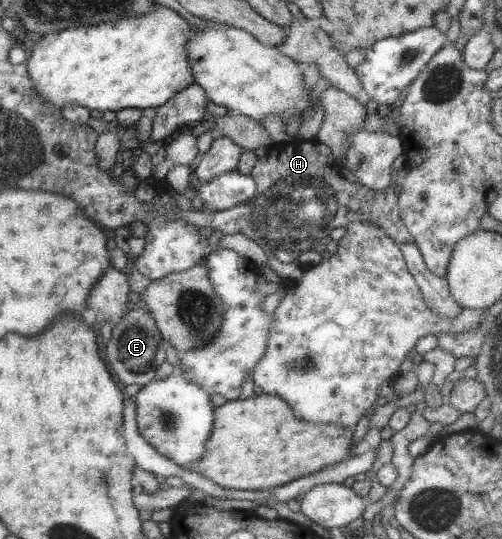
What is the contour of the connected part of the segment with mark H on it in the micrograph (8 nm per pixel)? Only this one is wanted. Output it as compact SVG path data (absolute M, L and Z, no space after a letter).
M294 138L290 141L281 141L272 143L262 157L256 159L255 165L251 170L250 176L256 183L256 192L252 199L245 203L220 211L211 212L202 208L185 212L179 210L181 219L185 219L195 227L209 227L212 231L221 231L222 235L233 235L233 233L243 233L247 239L251 239L257 245L268 245L269 249L281 248L283 251L299 253L296 261L301 264L319 264L322 261L321 255L315 251L309 250L309 247L315 242L327 240L330 231L337 227L347 227L349 223L355 221L365 221L373 224L373 227L381 227L383 233L393 239L399 251L402 253L407 272L412 276L414 283L420 290L425 306L436 315L443 318L451 318L458 315L459 305L451 298L448 284L444 278L439 278L430 273L425 268L425 263L417 249L411 234L405 229L404 223L400 217L398 207L398 191L393 187L385 187L381 191L373 191L359 182L348 182L341 176L341 166L331 154L331 150L325 144L315 140L300 140Z

